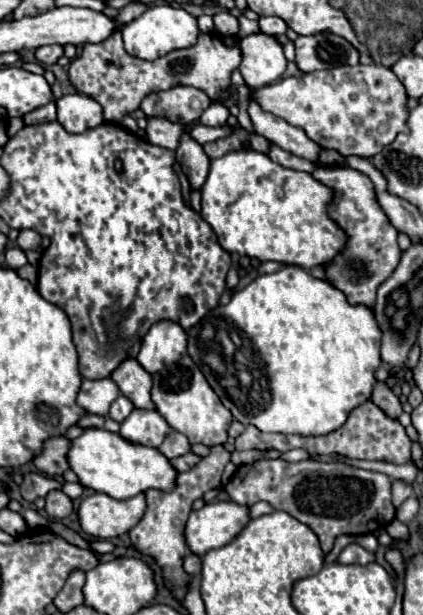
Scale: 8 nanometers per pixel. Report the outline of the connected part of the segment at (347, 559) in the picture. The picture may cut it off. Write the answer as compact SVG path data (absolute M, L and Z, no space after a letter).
M353 542L341 550L341 554L337 556L337 562L339 564L369 564L369 562L375 562L375 556Z

